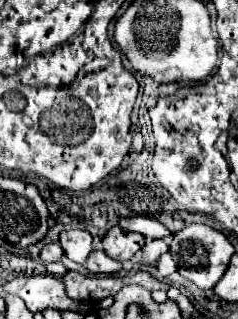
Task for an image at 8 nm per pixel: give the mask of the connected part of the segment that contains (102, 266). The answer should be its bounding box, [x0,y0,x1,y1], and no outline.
[85,249,121,275]

